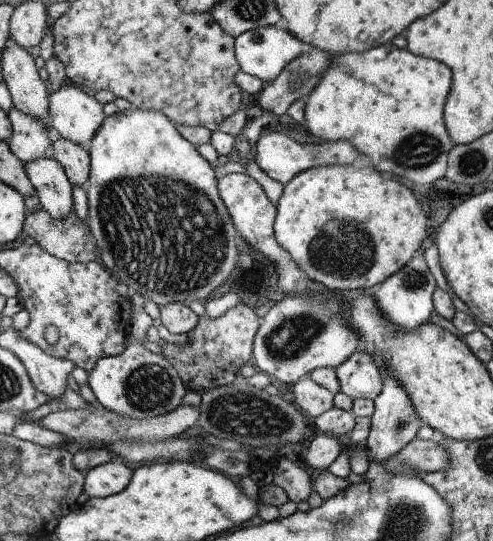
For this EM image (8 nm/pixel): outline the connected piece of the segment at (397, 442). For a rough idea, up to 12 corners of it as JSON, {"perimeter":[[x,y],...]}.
{"perimeter":[[381,367],[365,446],[384,461],[425,424],[392,373]]}

